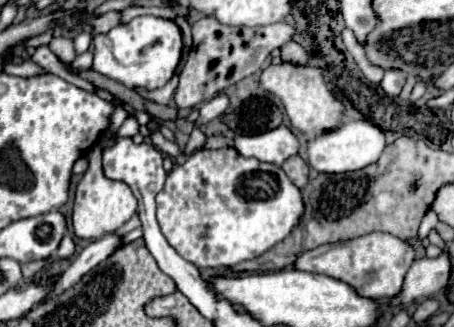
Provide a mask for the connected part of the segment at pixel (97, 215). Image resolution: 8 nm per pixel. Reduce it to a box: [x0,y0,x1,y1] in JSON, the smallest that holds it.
[72,144,136,240]

